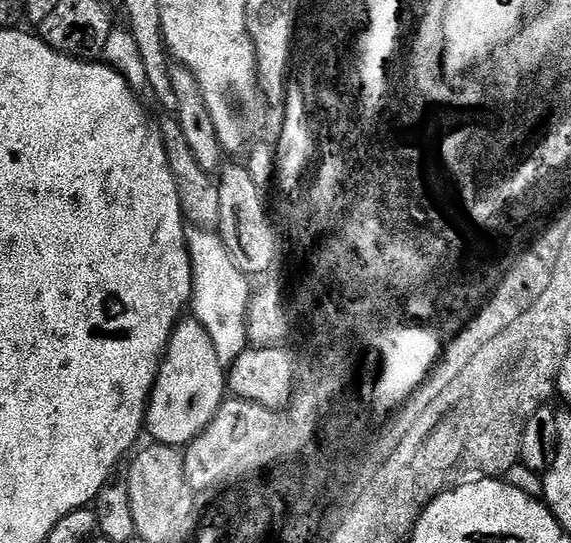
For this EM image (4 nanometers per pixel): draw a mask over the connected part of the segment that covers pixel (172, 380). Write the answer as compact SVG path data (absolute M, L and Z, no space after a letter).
M178 322L173 336L169 338L169 350L165 352L161 368L157 370L157 379L153 383L152 393L149 394L149 406L145 412L145 427L148 434L149 431L153 434L152 442L178 449L185 449L208 429L227 398L227 371L216 356L211 337L200 323L185 322Z

